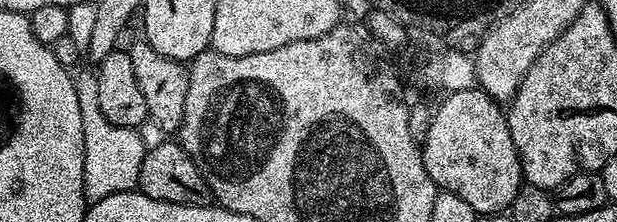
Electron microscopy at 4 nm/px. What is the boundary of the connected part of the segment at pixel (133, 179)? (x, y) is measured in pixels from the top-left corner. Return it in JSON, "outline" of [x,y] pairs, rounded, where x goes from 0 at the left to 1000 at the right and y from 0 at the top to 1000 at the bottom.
{"outline":[[[156,356],[123,365],[128,423],[128,500],[135,532],[135,694],[138,698],[138,892],[139,905],[180,892],[180,874],[214,865],[225,820],[225,761],[238,644],[219,577],[201,577],[183,559],[160,482],[160,387]]]}

